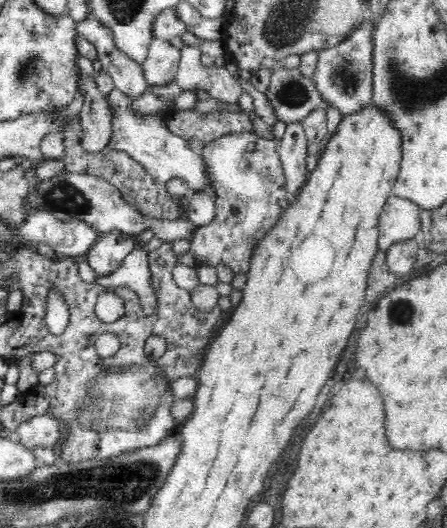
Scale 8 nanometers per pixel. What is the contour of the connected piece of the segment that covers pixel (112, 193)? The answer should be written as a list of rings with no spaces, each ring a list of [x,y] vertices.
[[[58,172],[44,181],[38,183],[38,187],[29,189],[22,200],[22,210],[27,218],[34,211],[46,211],[51,216],[58,217],[64,221],[80,220],[91,224],[98,234],[116,230],[138,240],[143,240],[148,236],[156,236],[163,240],[166,245],[180,239],[189,239],[194,235],[197,228],[186,217],[175,220],[158,219],[138,210],[124,199],[118,187],[107,182],[101,177],[83,174],[78,172]]]

